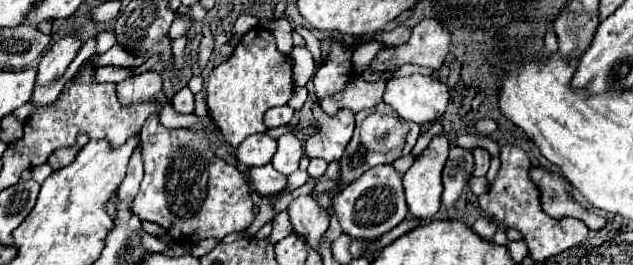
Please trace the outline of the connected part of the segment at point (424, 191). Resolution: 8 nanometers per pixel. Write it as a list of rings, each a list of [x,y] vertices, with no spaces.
[[[436,135],[402,177],[410,215],[422,221],[428,221],[440,209],[442,169],[448,159],[448,149],[448,137]]]

